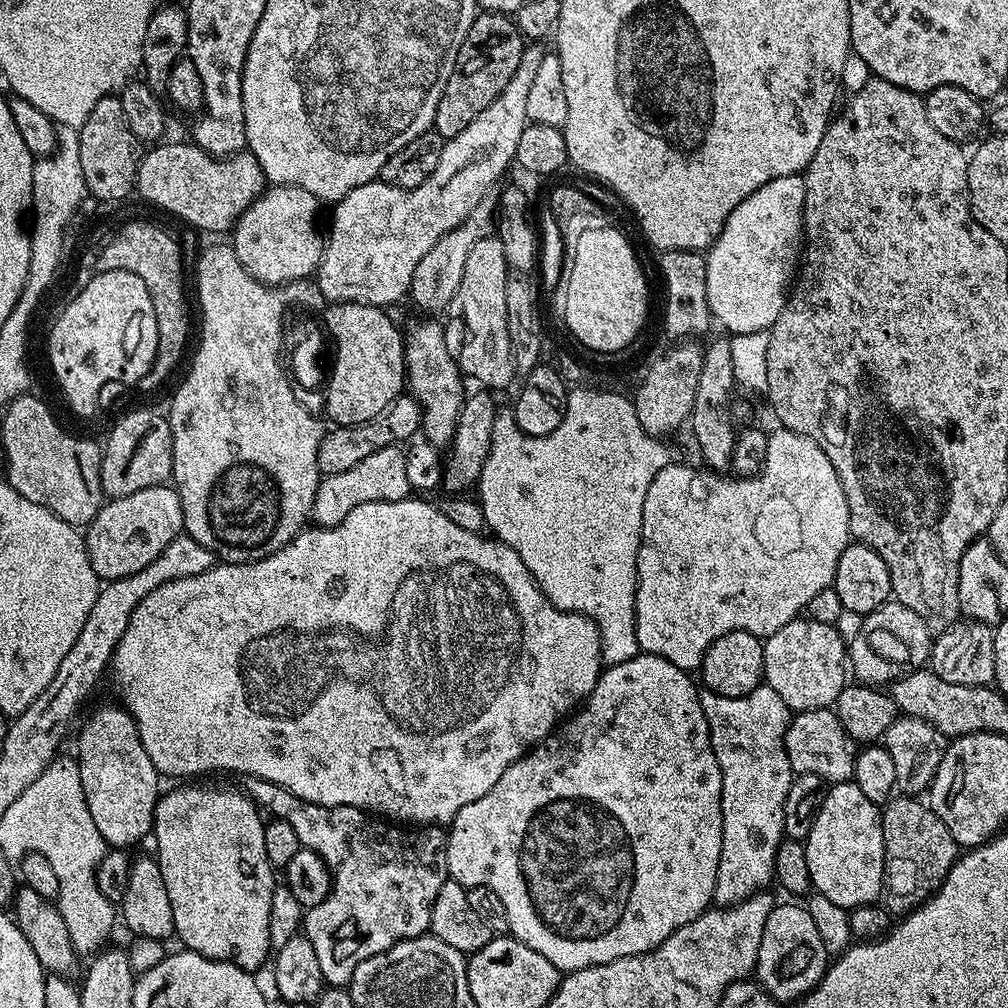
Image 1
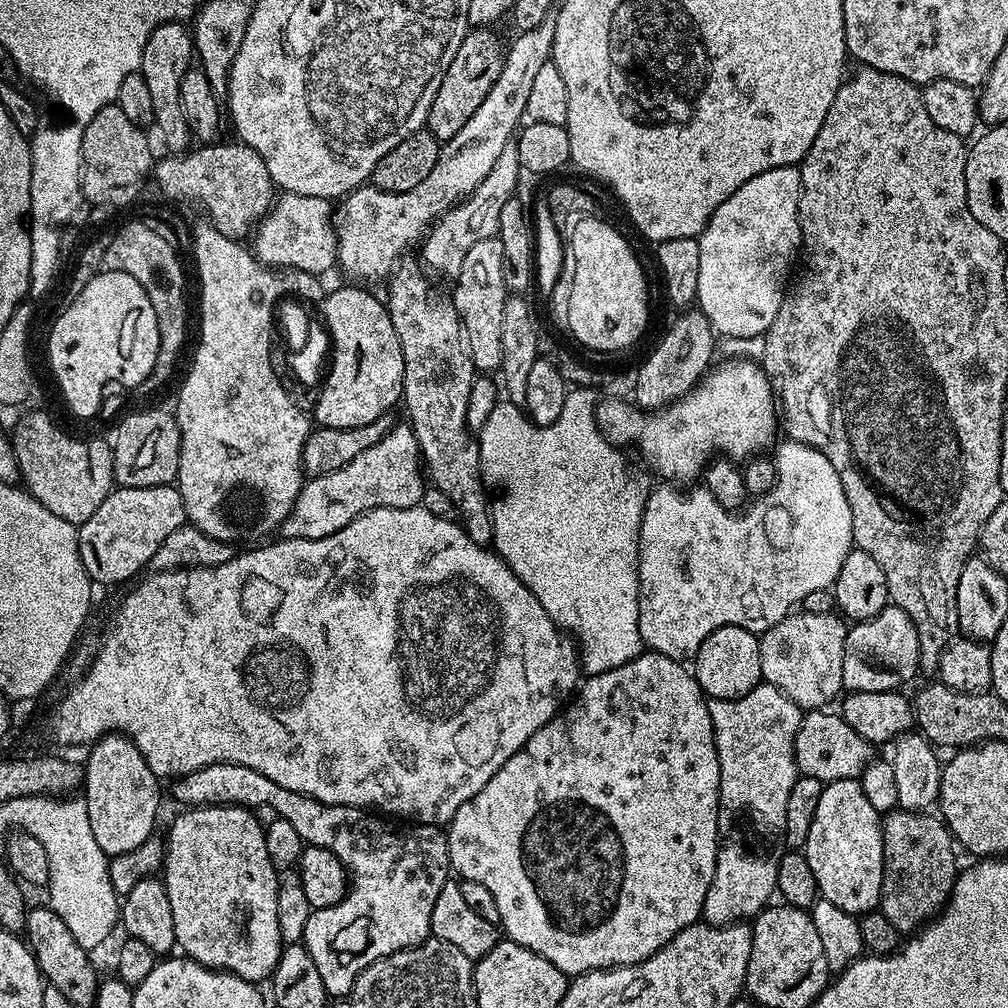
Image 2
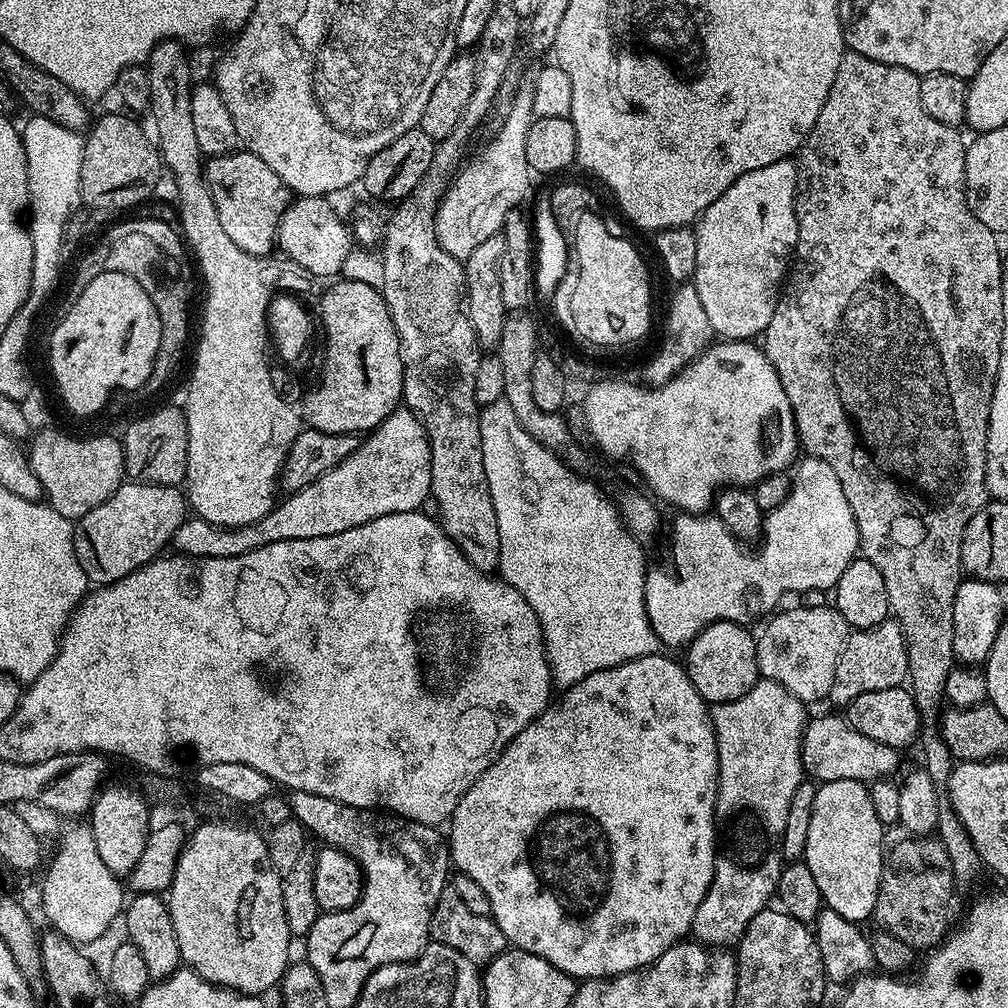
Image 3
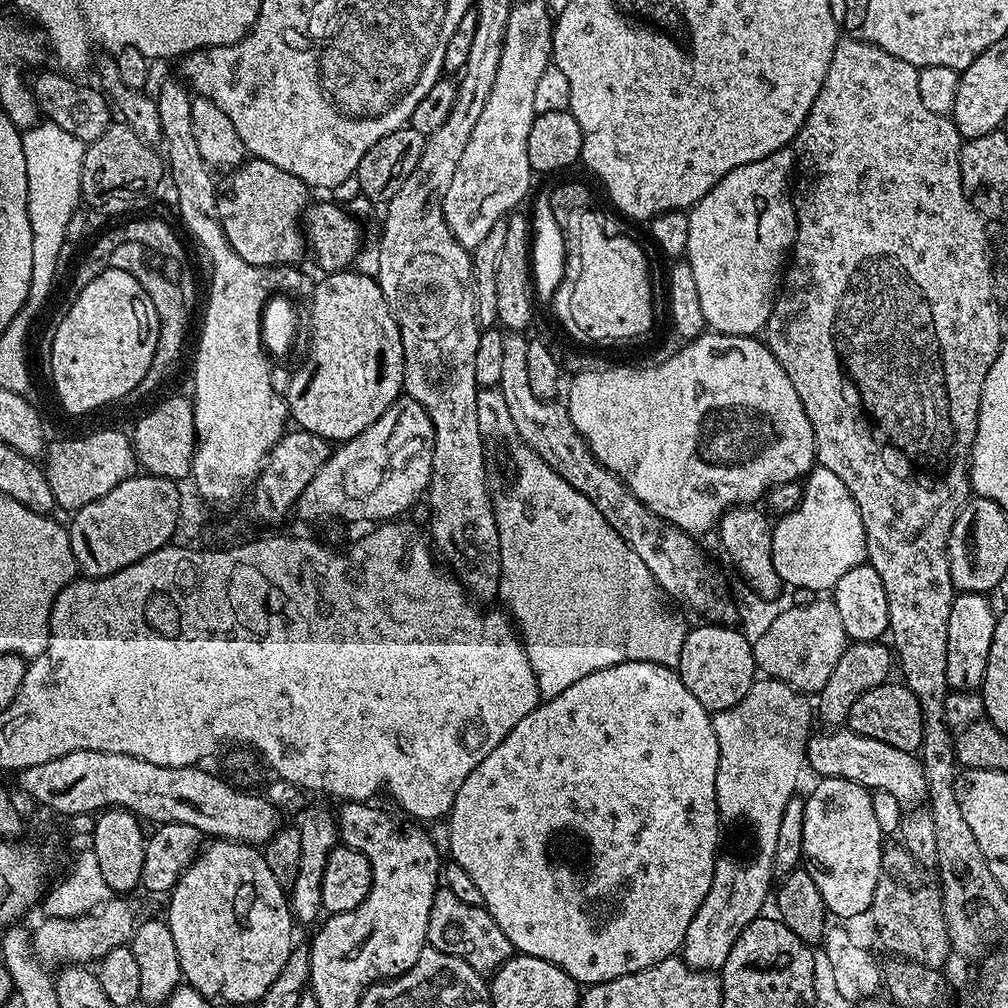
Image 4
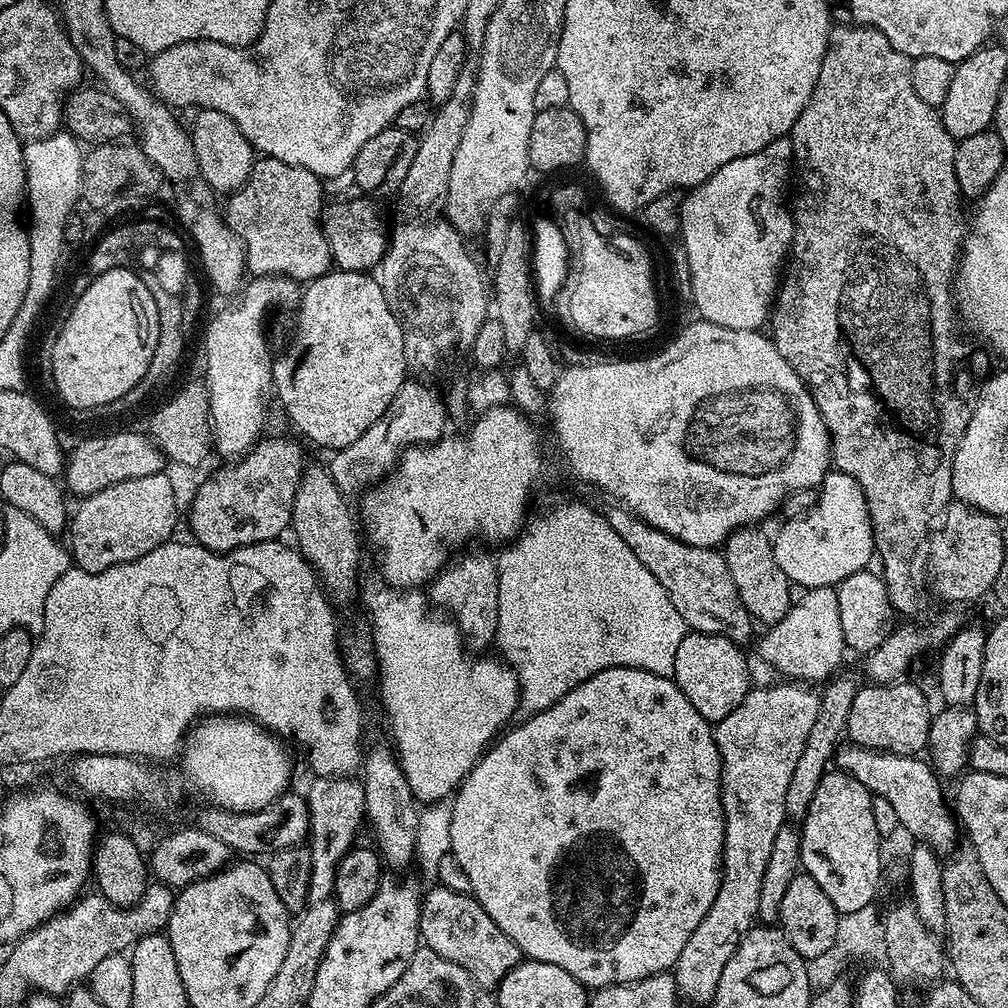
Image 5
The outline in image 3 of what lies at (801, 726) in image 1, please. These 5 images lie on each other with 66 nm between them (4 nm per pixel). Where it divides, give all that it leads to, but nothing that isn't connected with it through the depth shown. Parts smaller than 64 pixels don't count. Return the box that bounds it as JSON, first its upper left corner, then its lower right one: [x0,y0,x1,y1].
[800,715,901,782]

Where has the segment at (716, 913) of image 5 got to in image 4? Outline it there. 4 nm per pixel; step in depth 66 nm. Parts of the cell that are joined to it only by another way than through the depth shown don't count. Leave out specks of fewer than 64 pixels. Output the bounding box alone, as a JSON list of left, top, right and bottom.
[682,678,814,972]

